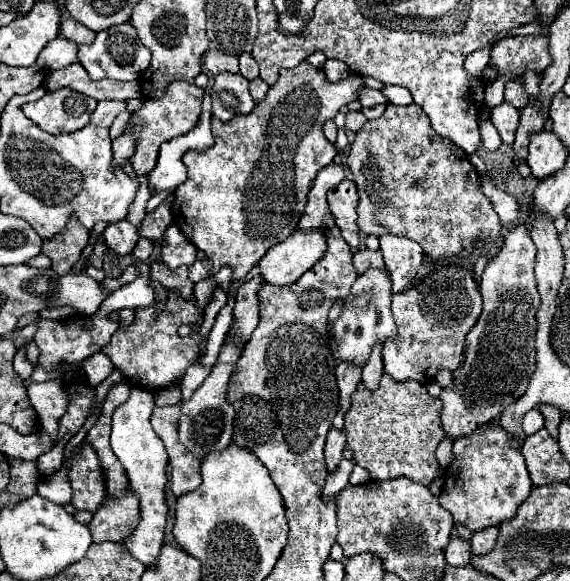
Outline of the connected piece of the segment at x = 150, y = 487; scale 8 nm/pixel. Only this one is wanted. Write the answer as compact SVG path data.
M133 387L131 397L125 405L117 407L113 413L113 429L111 429L111 449L121 461L121 465L127 471L131 491L135 491L139 499L139 509L141 509L141 519L135 531L121 541L125 551L131 553L131 557L139 559L143 565L153 565L159 559L159 551L163 545L163 535L165 535L165 525L167 525L167 451L163 447L163 441L159 435L153 431L149 423L149 415L155 407L153 395Z

